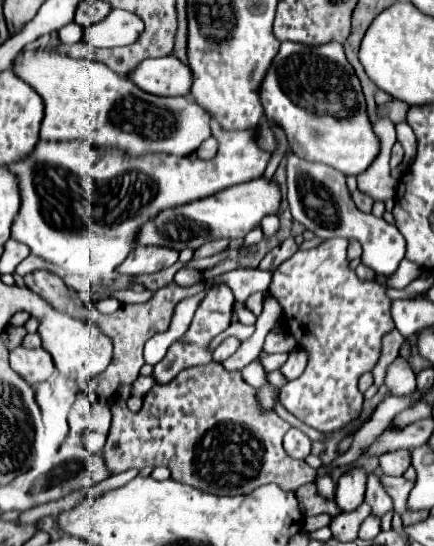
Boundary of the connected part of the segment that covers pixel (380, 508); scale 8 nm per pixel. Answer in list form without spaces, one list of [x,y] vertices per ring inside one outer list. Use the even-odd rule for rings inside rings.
[[[379,468],[369,474],[369,480],[367,480],[367,494],[365,494],[365,502],[373,508],[373,514],[375,514],[375,516],[383,516],[387,510],[393,508],[391,496],[385,492],[385,488],[383,488],[379,476],[381,476]]]

